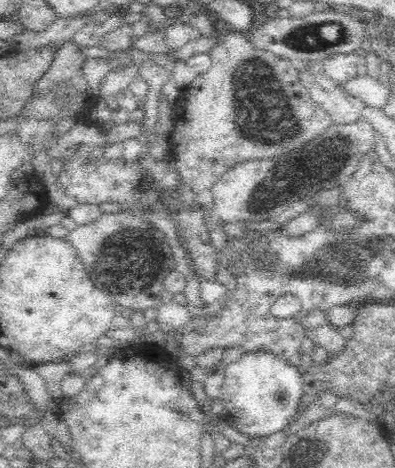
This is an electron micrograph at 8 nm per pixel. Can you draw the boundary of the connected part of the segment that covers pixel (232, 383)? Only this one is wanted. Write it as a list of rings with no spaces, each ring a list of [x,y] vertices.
[[[245,352],[238,361],[225,366],[223,379],[223,418],[247,438],[262,438],[284,430],[299,414],[304,392],[302,369],[271,352]]]

